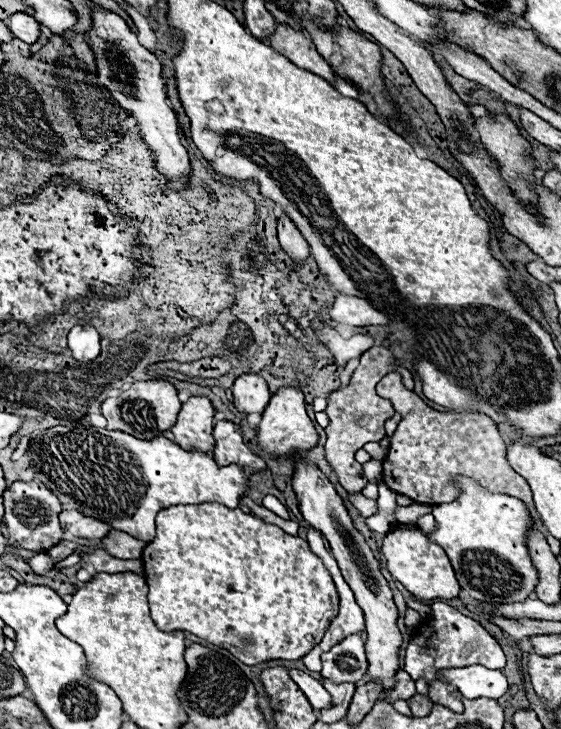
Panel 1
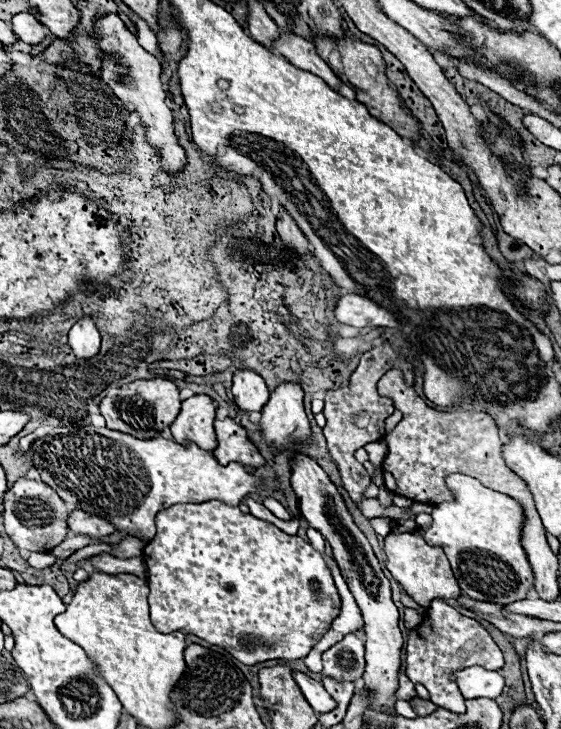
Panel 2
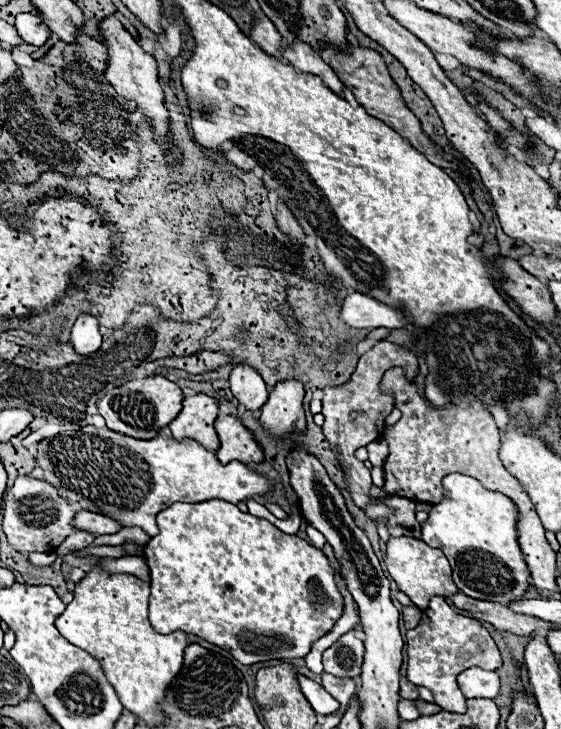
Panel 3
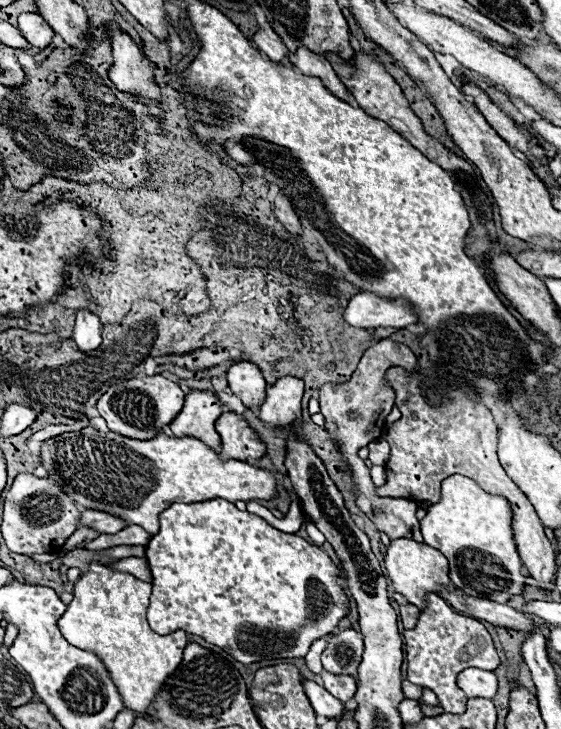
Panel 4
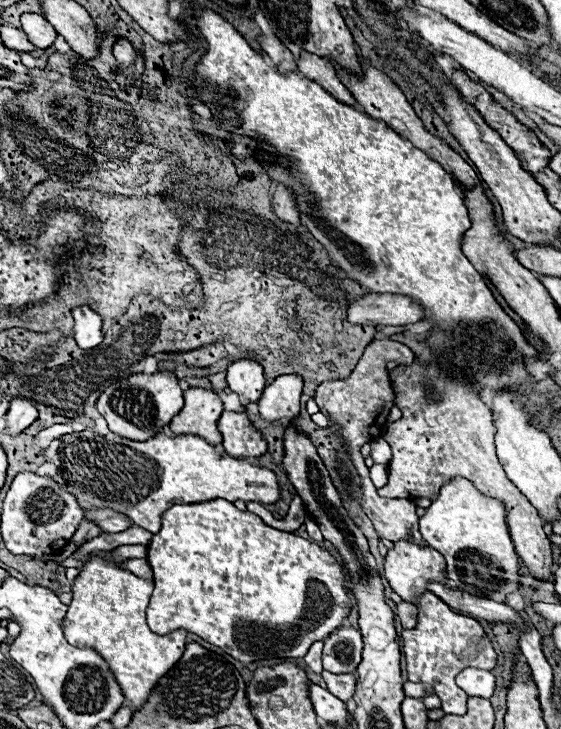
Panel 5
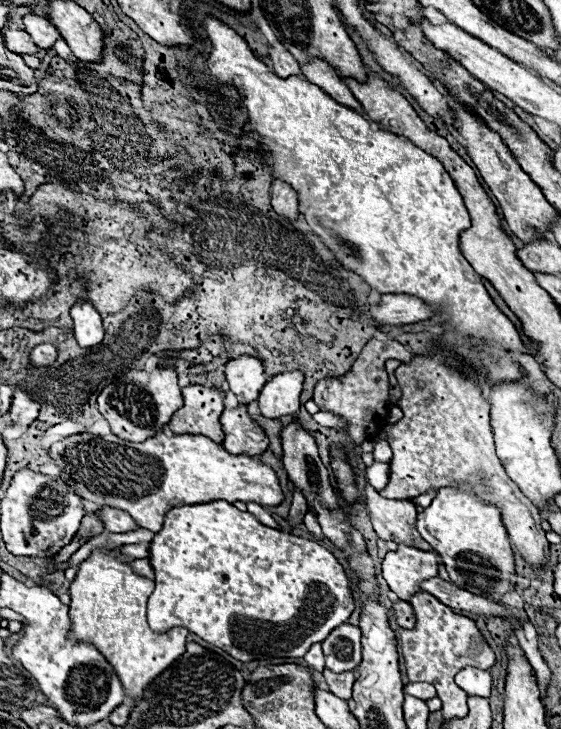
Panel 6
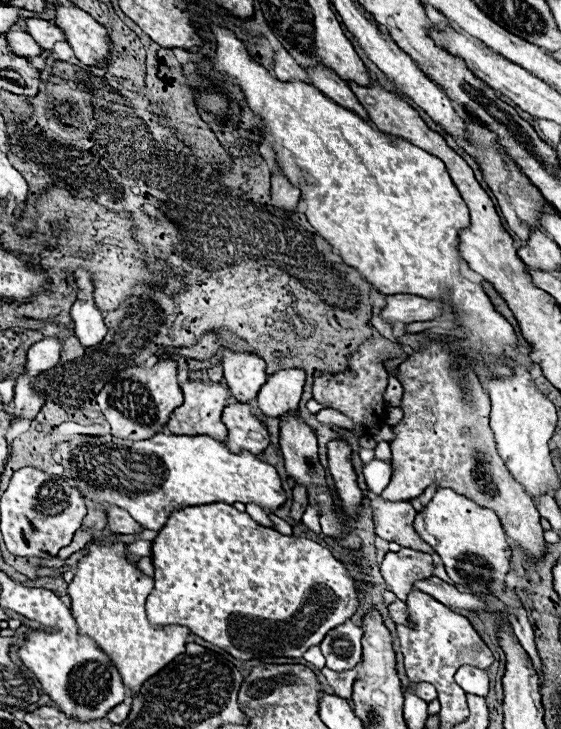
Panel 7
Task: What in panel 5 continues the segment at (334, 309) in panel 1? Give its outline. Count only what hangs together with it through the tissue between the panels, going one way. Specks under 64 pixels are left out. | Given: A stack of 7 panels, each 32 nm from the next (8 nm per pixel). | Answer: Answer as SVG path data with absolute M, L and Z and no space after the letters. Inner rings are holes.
M366 294L348 306L348 322L360 326L406 326L420 322L422 308L408 296Z

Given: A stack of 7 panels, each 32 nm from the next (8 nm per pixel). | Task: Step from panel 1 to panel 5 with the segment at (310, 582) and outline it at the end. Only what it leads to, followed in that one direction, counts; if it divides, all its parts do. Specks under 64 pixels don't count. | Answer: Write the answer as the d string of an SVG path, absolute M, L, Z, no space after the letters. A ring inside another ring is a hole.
M222 498L168 508L162 514L160 532L148 544L148 562L154 572L154 592L148 604L150 630L168 634L184 628L244 664L272 658L302 658L314 640L330 636L352 610L344 586L344 570L322 546L270 528L256 514L240 512Z

